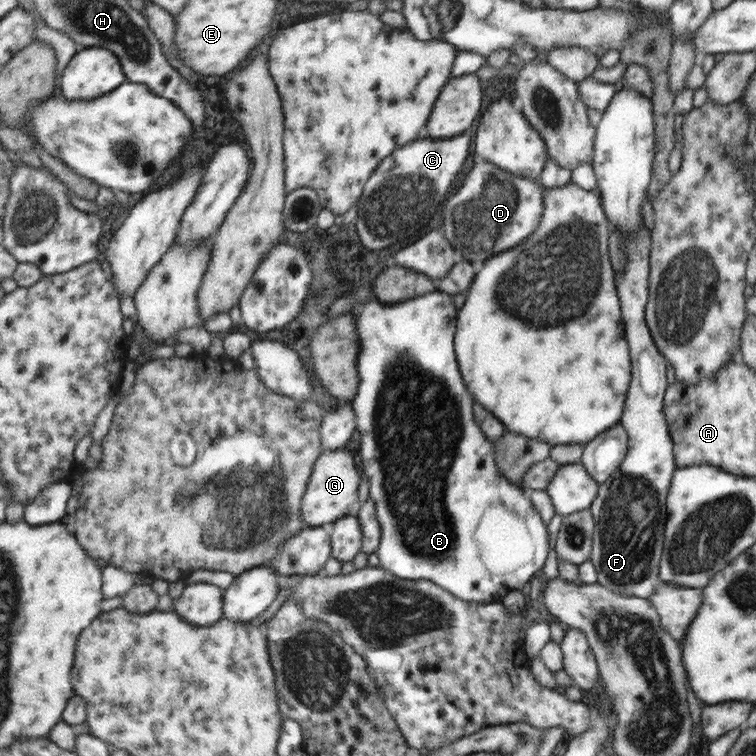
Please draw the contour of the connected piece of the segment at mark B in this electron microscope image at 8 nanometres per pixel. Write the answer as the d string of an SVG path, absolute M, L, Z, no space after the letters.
M434 290L400 303L383 304L375 298L355 299L351 303L351 308L345 307L355 318L357 338L360 339L360 352L357 353L356 360L359 384L350 406L355 412L356 430L361 435L359 462L361 462L361 472L365 474L369 482L368 500L375 507L376 516L380 522L380 544L376 550L378 566L383 570L388 570L399 579L436 583L441 589L449 591L449 594L465 602L477 602L477 604L500 602L509 590L519 590L525 582L533 578L537 570L543 568L547 552L549 552L549 538L547 538L545 522L539 520L540 514L532 507L531 500L526 497L526 491L509 481L509 478L497 469L493 442L487 440L475 421L475 414L471 408L471 396L463 386L463 380L457 370L458 363L455 362L455 306L451 304L451 296Z

